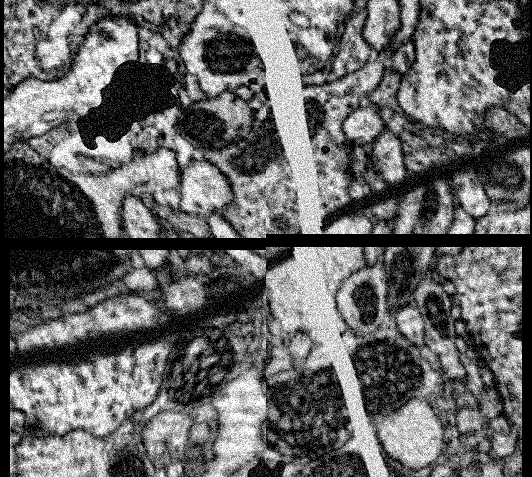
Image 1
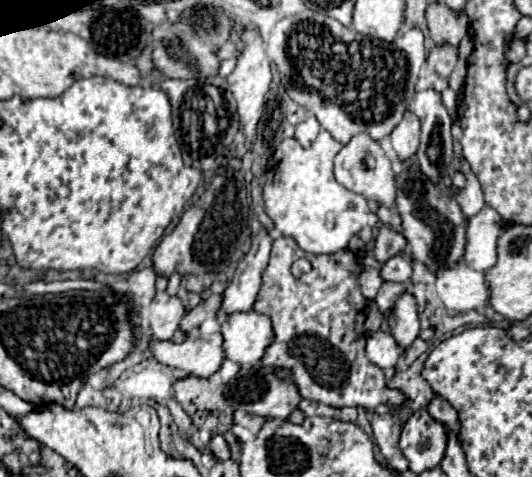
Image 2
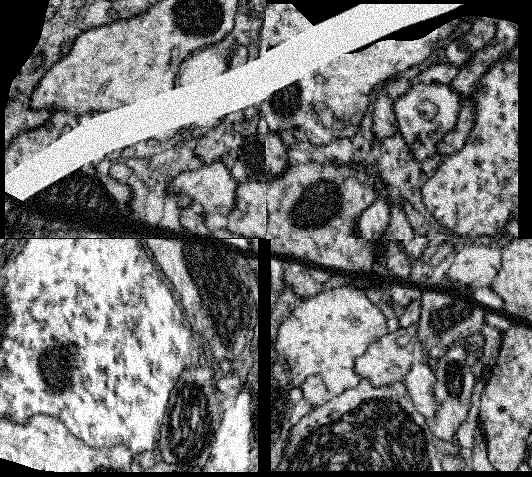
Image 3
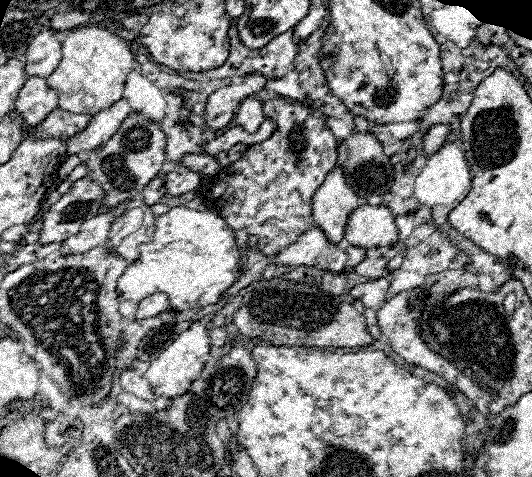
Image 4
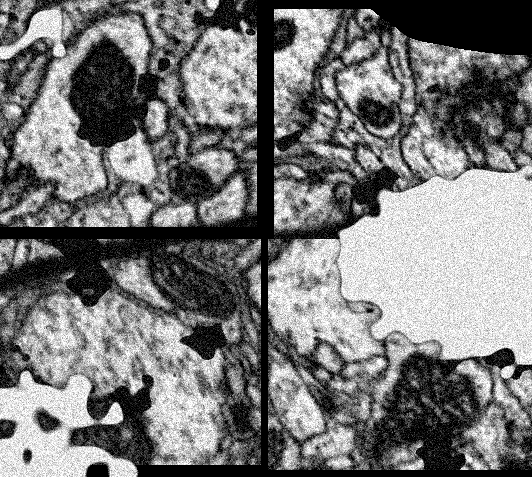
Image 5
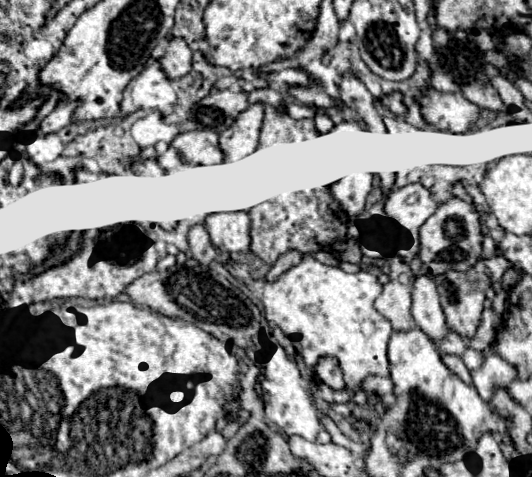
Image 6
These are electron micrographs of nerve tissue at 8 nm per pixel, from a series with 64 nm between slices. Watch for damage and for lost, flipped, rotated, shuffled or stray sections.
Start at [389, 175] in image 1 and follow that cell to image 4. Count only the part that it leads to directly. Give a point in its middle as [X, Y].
[219, 108]

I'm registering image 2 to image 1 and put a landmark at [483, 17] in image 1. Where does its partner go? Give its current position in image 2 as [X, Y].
[525, 408]

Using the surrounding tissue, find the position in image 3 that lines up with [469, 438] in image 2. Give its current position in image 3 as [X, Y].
[478, 115]

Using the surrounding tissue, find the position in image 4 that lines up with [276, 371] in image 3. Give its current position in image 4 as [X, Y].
[194, 315]

